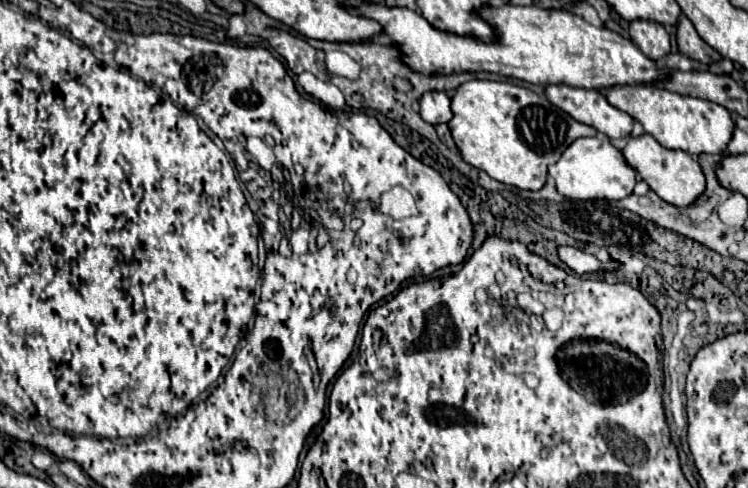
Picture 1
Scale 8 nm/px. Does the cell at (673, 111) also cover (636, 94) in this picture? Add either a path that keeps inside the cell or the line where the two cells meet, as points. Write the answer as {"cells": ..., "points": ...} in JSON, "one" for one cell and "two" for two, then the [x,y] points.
{"cells":"one","points":[[670,115],[650,111]]}

